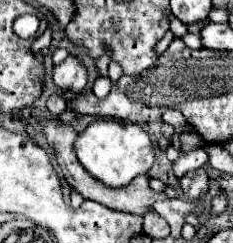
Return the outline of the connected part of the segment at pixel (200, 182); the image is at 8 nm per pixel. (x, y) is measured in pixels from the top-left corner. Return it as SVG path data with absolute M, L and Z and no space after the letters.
M203 168L187 172L185 176L179 178L179 188L181 188L185 198L199 200L209 188L209 176L207 176L207 172Z

